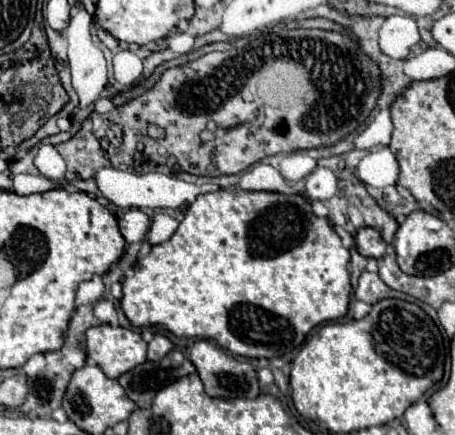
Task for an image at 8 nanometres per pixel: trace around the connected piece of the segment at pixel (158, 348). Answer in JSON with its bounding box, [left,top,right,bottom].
[148,334,172,360]

